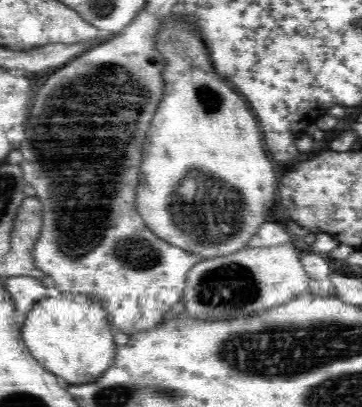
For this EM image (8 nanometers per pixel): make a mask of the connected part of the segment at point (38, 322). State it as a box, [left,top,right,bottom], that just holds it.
[21,293,116,385]

